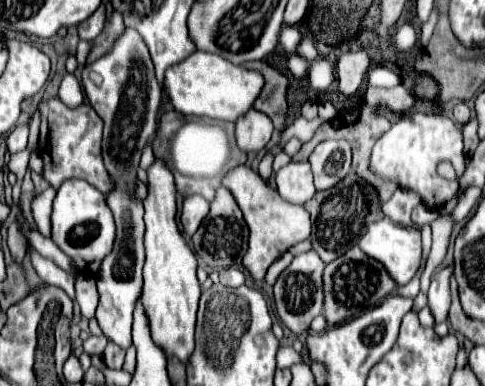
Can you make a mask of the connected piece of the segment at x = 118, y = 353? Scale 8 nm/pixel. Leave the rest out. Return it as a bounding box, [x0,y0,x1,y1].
[103,344,125,370]

